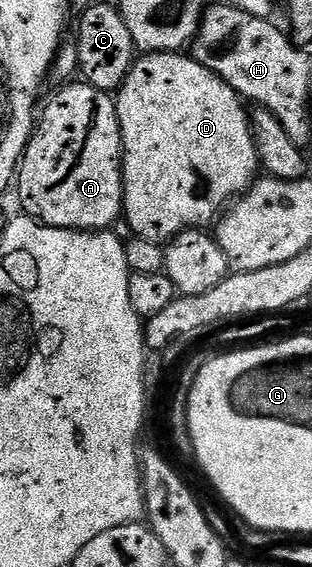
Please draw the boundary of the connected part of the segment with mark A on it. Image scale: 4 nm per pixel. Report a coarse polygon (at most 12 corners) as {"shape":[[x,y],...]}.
{"shape":[[74,80],[36,118],[21,213],[106,232],[123,217],[115,99]]}

